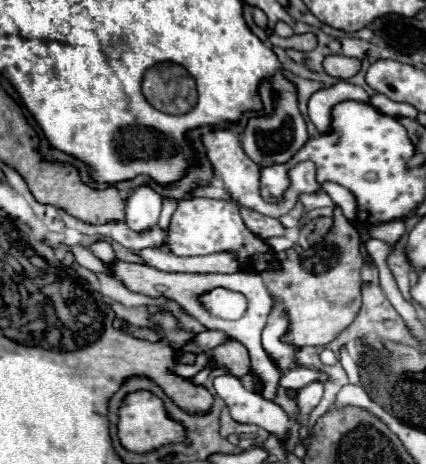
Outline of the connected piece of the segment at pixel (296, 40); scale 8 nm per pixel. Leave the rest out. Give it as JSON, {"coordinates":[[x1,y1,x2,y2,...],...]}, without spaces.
{"coordinates":[[302,33,302,35,292,35,288,39,282,39,278,35,270,35,268,41,276,47,282,49,298,49,298,51,308,51,316,47,316,35,314,33]]}

